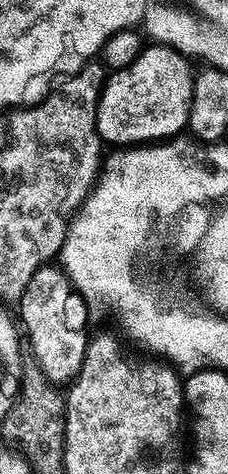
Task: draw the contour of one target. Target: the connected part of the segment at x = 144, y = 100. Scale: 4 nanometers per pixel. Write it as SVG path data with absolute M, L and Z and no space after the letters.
M151 43L125 67L114 70L103 85L97 107L97 131L111 147L162 143L187 129L195 73L192 62L169 45Z

